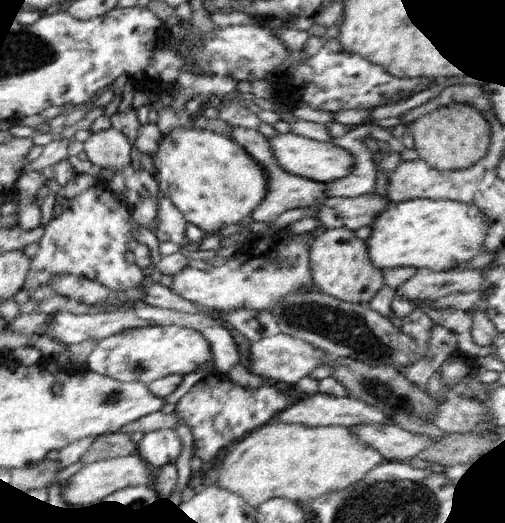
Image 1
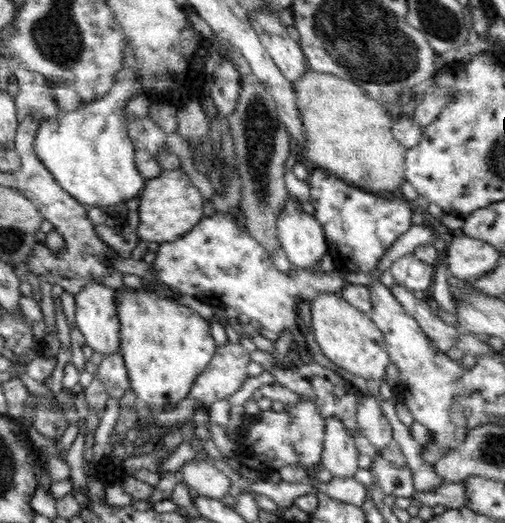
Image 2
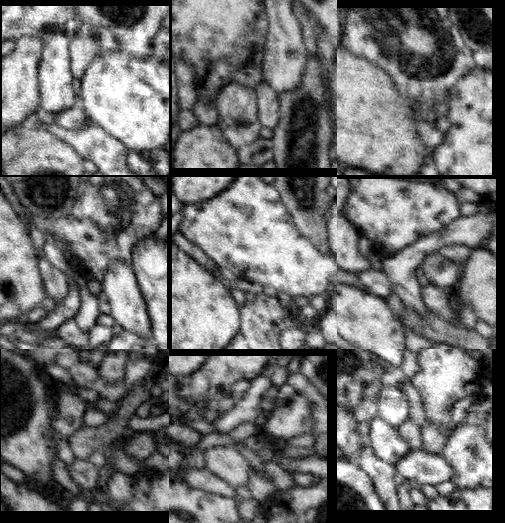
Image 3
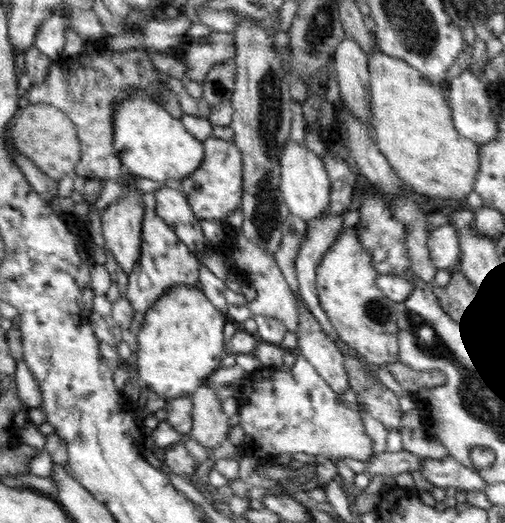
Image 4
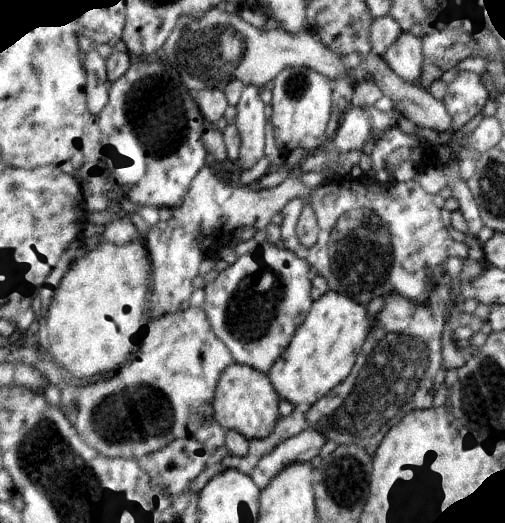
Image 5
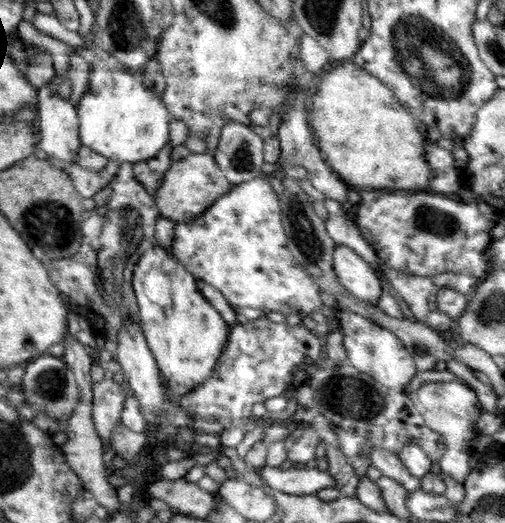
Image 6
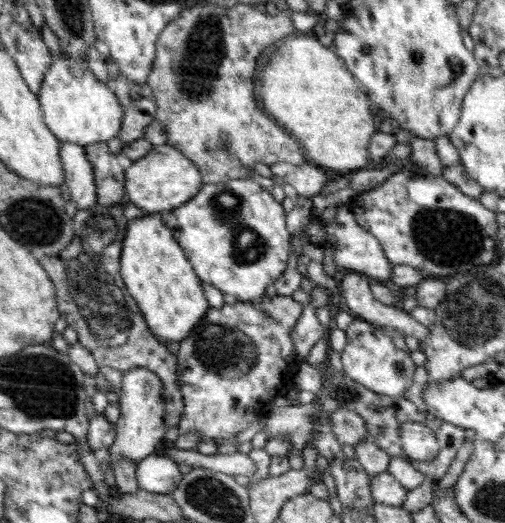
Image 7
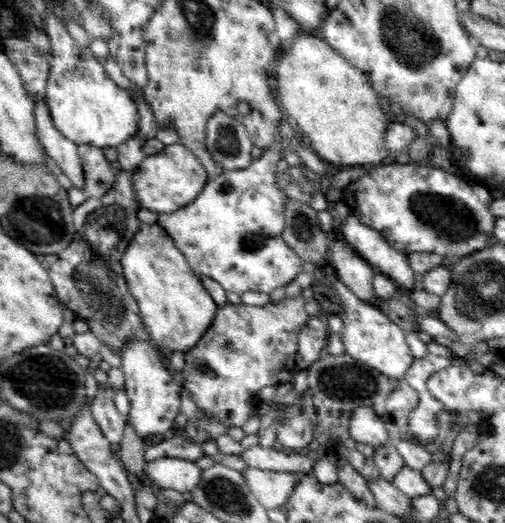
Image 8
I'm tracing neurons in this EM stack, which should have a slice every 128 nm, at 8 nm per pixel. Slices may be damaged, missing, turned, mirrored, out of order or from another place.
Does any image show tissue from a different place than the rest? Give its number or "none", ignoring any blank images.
none

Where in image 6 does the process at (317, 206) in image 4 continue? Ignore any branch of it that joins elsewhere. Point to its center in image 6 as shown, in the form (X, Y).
(354, 273)

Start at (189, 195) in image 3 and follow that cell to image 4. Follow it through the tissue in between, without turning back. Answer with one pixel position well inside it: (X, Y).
(218, 189)

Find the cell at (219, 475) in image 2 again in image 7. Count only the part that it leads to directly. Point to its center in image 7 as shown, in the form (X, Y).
(266, 497)

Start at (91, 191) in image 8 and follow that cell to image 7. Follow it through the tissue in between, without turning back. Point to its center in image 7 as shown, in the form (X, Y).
(110, 175)

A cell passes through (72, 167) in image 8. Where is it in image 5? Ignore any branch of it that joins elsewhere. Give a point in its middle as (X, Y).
(305, 446)

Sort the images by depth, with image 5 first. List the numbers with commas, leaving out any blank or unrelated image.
5, 7, 8, 6, 3, 2, 1, 4

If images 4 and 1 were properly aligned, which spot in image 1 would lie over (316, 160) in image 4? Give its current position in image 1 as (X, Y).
(313, 374)

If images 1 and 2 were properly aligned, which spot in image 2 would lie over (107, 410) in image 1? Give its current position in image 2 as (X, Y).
(415, 334)

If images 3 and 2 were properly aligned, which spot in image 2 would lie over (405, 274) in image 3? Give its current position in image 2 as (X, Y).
(378, 284)

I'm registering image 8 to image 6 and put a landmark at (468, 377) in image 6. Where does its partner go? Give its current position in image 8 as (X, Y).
(462, 353)

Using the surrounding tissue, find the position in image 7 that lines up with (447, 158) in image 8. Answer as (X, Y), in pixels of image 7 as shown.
(447, 171)

